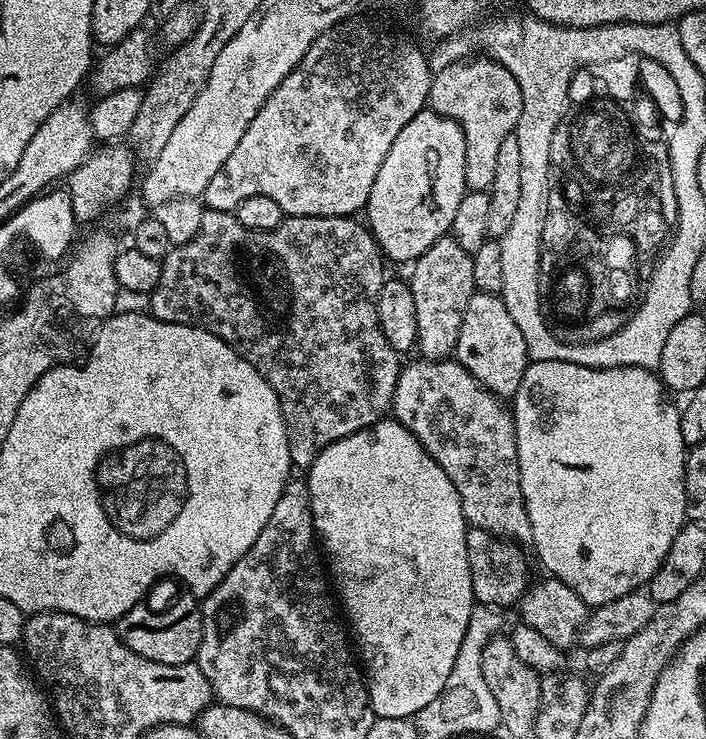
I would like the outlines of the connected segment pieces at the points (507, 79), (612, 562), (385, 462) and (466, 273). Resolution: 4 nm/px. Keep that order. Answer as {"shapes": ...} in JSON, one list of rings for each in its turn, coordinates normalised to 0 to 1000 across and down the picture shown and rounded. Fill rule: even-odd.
{"shapes":[[[[653,78],[613,101],[605,145],[654,171],[654,181],[660,181],[660,252],[666,260],[690,260],[700,246],[711,191],[729,180],[734,160],[739,160],[739,122],[717,89],[695,78],[669,80]]],[[[756,487],[739,506],[739,517],[734,522],[724,543],[725,567],[731,570],[731,602],[734,604],[734,631],[739,668],[745,679],[745,696],[751,701],[754,719],[752,740],[759,740],[759,752],[772,769],[775,778],[783,785],[793,785],[824,815],[839,823],[851,823],[858,815],[870,815],[870,809],[881,809],[894,801],[908,800],[924,783],[924,778],[938,766],[955,728],[960,728],[960,717],[972,708],[975,681],[969,662],[969,625],[972,602],[966,593],[963,575],[963,552],[952,548],[948,532],[935,517],[933,507],[925,499],[904,495],[875,495],[874,498],[837,498],[819,495],[813,490],[790,490],[789,487]]],[[[559,566],[537,568],[534,574],[525,574],[521,579],[507,582],[462,604],[462,609],[450,614],[442,632],[435,635],[433,654],[439,663],[442,712],[448,716],[448,724],[456,737],[475,805],[484,819],[492,848],[501,862],[501,871],[507,878],[514,908],[518,911],[521,949],[527,953],[527,965],[535,972],[576,974],[588,970],[589,963],[598,961],[598,955],[609,955],[609,950],[615,950],[615,945],[620,945],[620,939],[629,935],[632,917],[637,917],[637,907],[643,907],[643,890],[649,890],[649,878],[654,876],[654,863],[660,863],[660,842],[666,842],[666,831],[671,821],[666,760],[660,750],[660,723],[666,710],[654,696],[654,679],[649,674],[649,663],[643,663],[643,652],[632,647],[632,636],[626,636],[626,631],[620,631],[620,625],[615,625],[615,620],[603,614],[603,609],[591,598],[586,587],[581,587],[581,582],[575,582],[575,576],[565,574]]],[[[639,317],[620,322],[603,344],[582,359],[581,383],[586,398],[586,421],[592,430],[589,471],[602,487],[633,487],[644,478],[654,430],[666,403],[676,395],[671,387],[669,342],[654,338]]]]}

